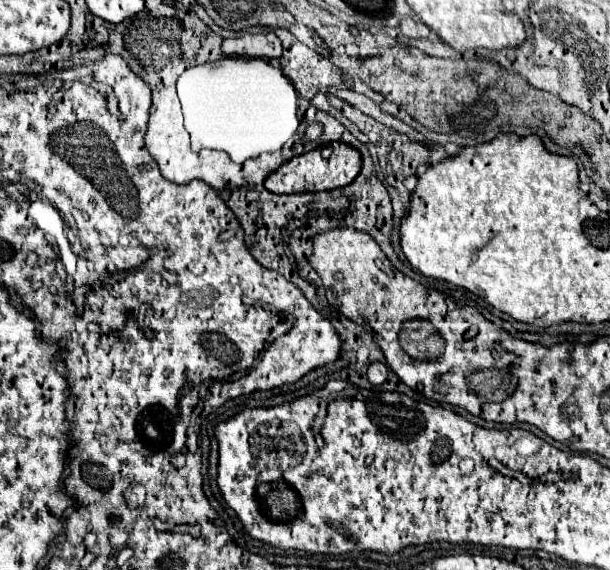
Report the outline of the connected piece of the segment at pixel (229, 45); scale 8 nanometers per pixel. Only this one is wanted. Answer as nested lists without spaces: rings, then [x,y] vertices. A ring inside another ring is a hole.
[[[245,34],[241,38],[231,38],[223,42],[225,56],[241,56],[241,58],[267,58],[277,60],[281,56],[281,40],[269,34]]]

